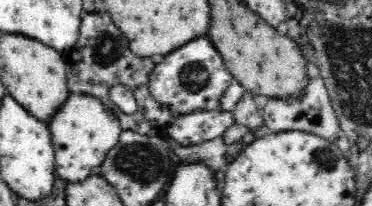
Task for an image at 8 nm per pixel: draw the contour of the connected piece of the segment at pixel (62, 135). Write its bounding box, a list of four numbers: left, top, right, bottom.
[48,94,123,183]

